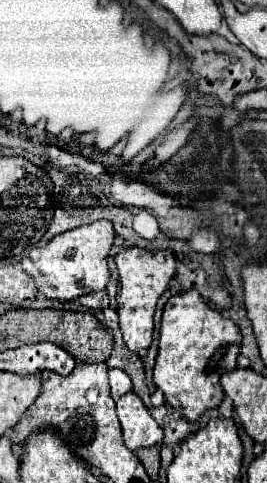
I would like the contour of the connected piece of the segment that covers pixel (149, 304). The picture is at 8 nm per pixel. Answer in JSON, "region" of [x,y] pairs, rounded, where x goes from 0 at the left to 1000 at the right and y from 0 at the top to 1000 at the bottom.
{"region":[[[521,511],[461,516],[431,528],[431,549],[446,561],[446,594],[438,594],[438,648],[446,677],[461,689],[461,706],[491,727],[543,727],[573,702],[573,652],[581,631],[603,607],[625,598],[640,573],[663,561],[663,540],[648,520],[551,520]]]}

